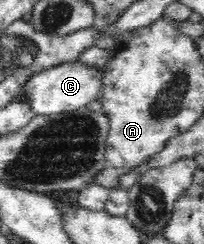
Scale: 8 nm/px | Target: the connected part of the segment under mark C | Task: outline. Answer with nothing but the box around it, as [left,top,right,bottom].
[17,61,102,117]

